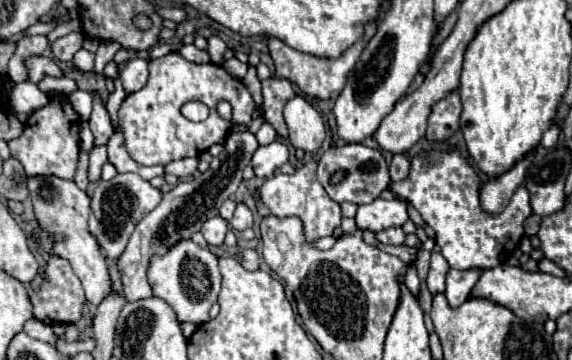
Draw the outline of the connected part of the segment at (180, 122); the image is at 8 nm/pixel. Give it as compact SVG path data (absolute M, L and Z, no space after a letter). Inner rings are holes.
M170 52L162 58L148 60L148 82L142 90L132 92L124 98L118 116L120 116L120 130L124 134L126 150L134 162L140 166L166 166L172 160L180 160L186 156L200 156L212 144L222 144L228 136L230 122L224 120L216 106L220 100L230 102L232 106L232 120L240 124L252 122L252 112L256 108L254 98L250 96L248 88L242 80L232 78L222 66L218 64L194 64L188 62L180 52ZM188 100L200 100L210 108L208 120L194 124L180 114L180 108Z

